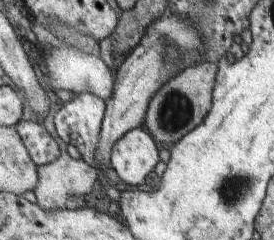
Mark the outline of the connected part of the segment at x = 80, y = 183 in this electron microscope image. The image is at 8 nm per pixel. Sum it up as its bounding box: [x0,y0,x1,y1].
[33,141,100,211]

